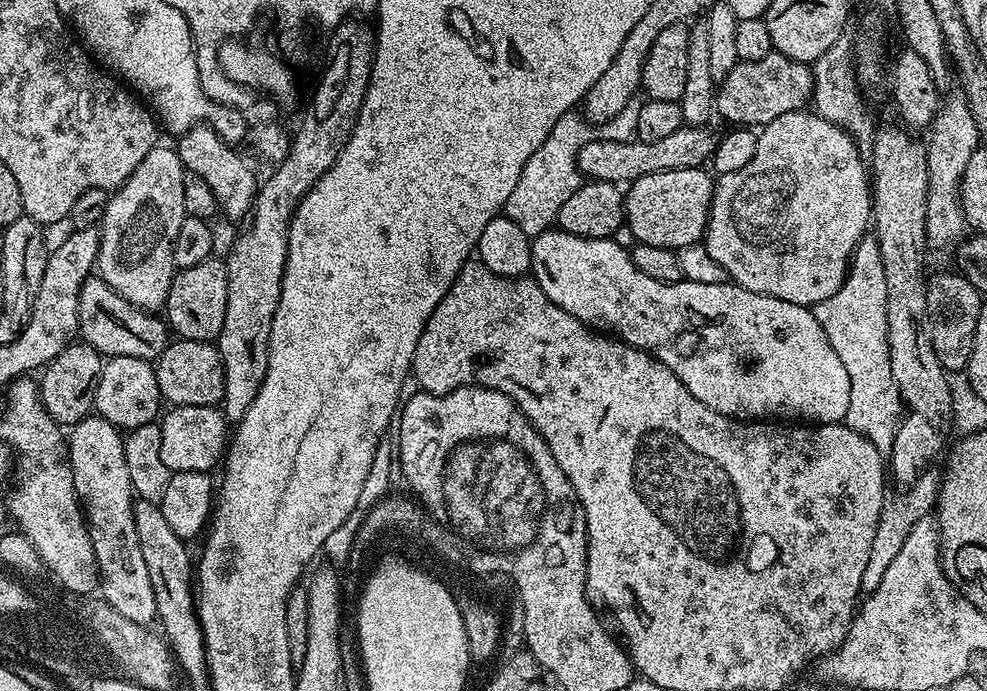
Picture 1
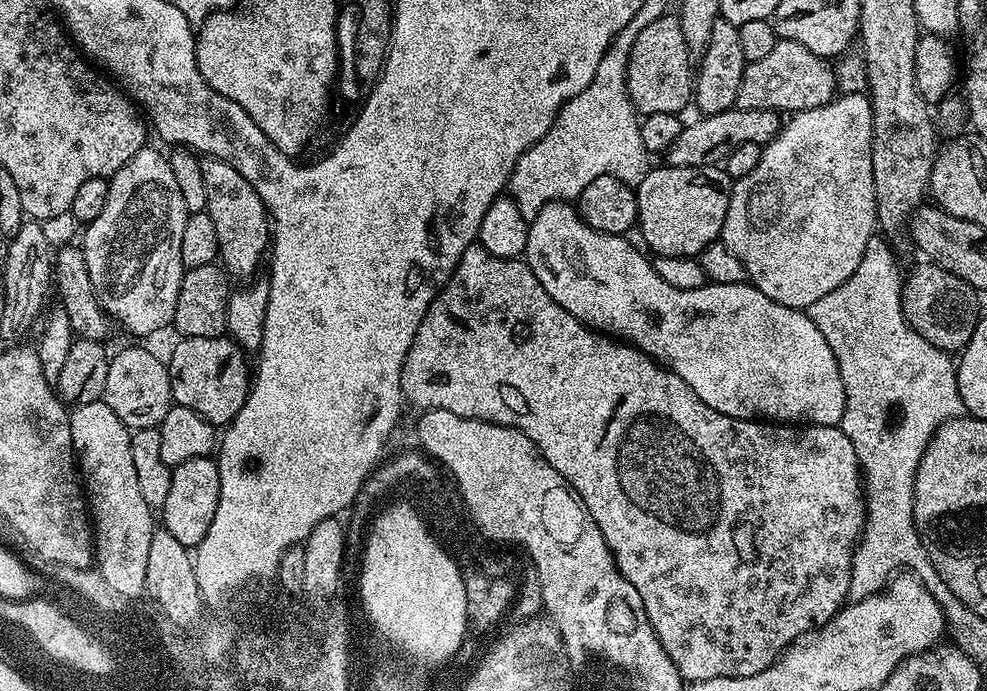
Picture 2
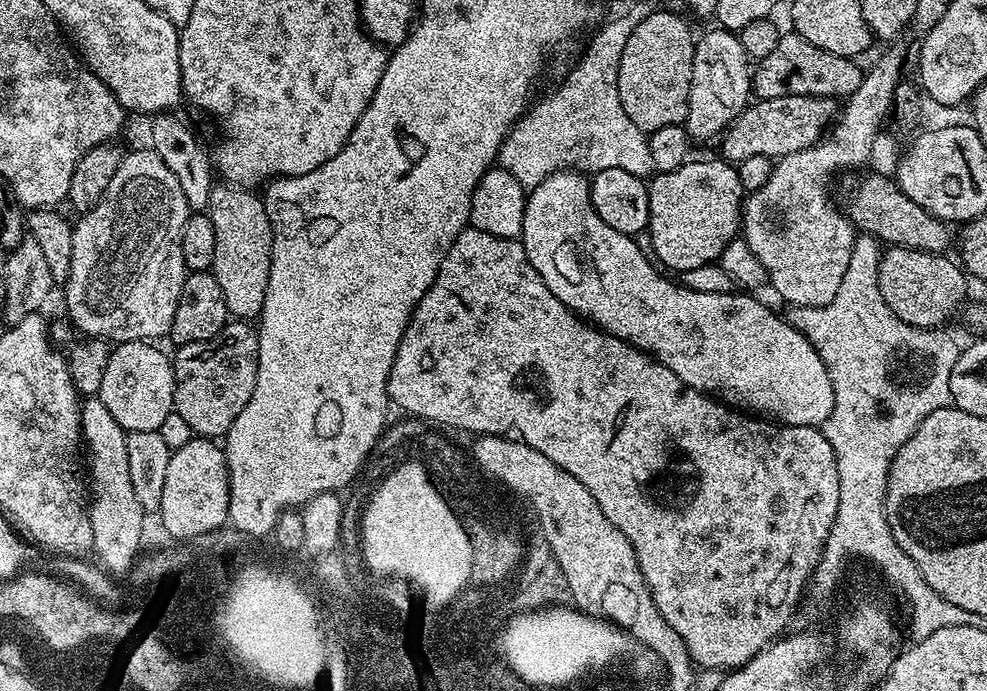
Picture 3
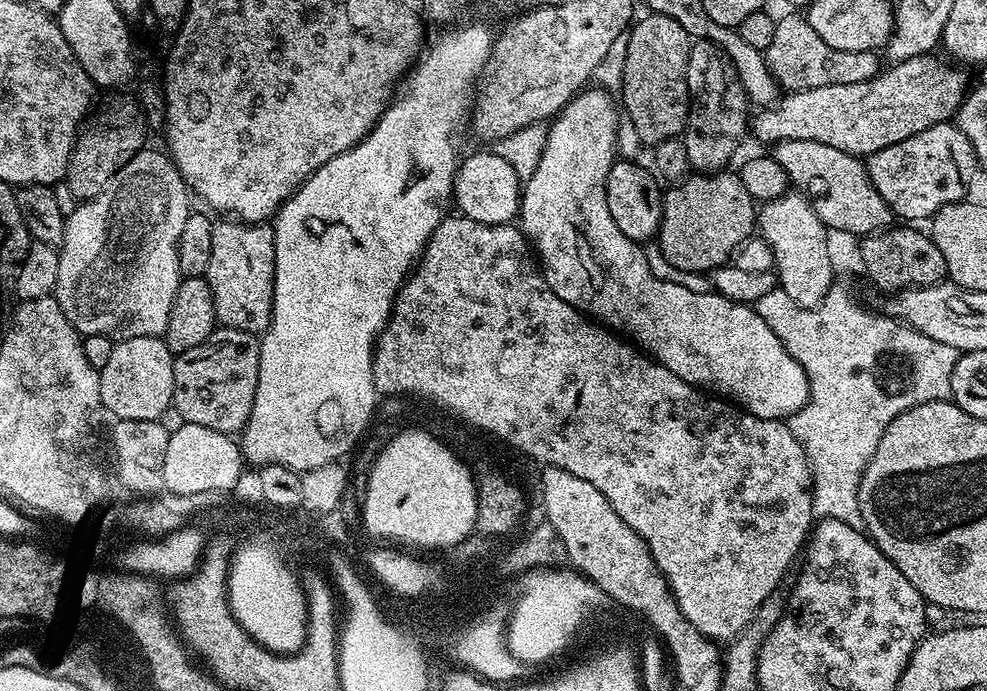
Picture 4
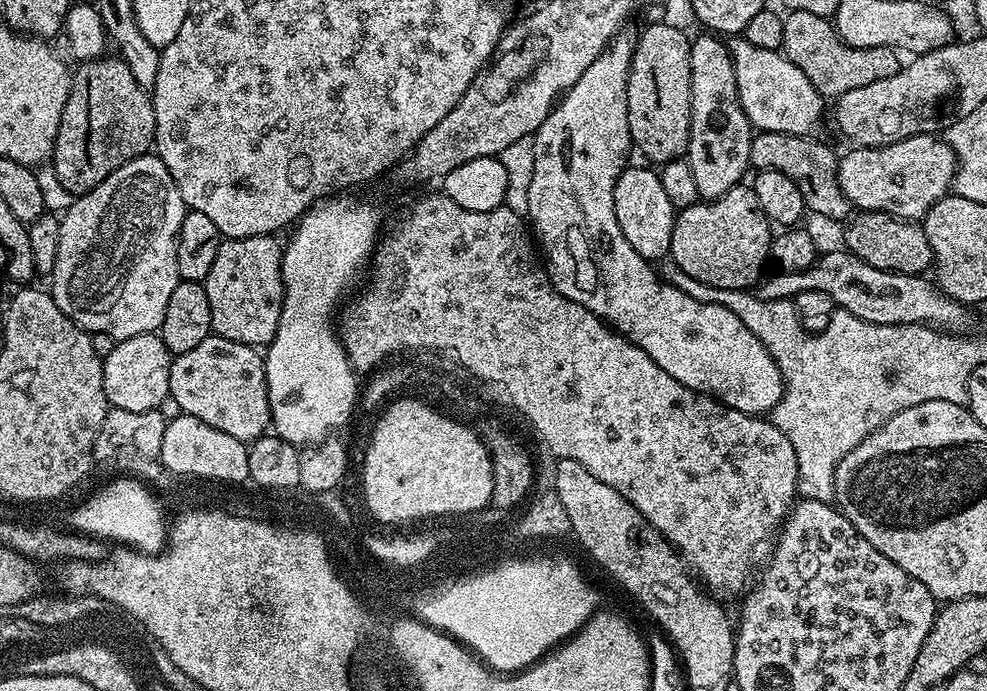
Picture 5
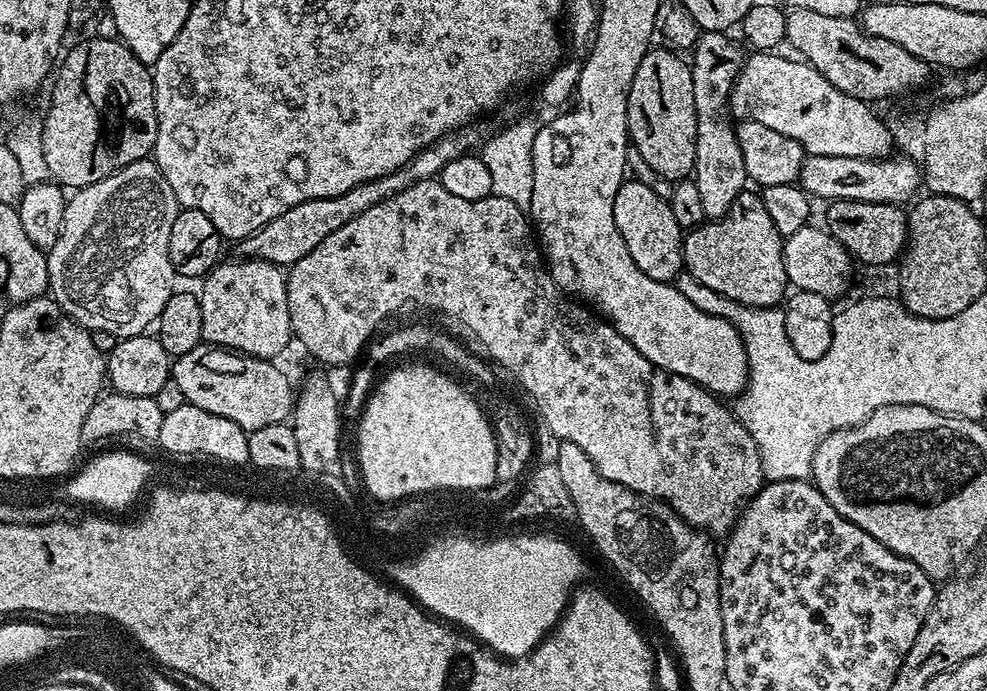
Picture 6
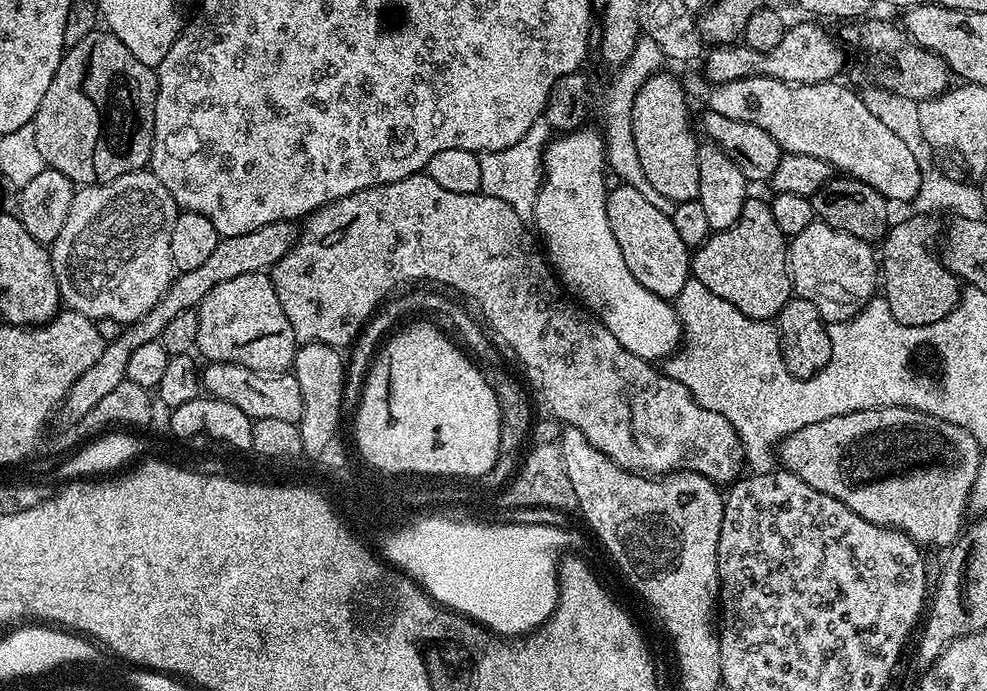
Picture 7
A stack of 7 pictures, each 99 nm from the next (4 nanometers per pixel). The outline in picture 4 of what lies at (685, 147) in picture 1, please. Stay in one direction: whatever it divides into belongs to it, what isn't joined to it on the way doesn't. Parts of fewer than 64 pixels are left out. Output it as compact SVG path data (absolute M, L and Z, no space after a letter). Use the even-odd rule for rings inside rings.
M936 54L915 56L895 63L889 72L888 69L881 71L880 75L866 82L854 82L850 86L814 86L803 88L800 92L788 92L781 95L775 104L757 111L760 113L751 117L751 135L756 135L765 146L787 140L822 142L826 146L834 146L834 150L867 158L873 152L886 150L886 146L894 146L922 130L930 130L930 126L951 121L959 112L970 83L959 72L959 67L953 66L947 59L944 60L939 60Z

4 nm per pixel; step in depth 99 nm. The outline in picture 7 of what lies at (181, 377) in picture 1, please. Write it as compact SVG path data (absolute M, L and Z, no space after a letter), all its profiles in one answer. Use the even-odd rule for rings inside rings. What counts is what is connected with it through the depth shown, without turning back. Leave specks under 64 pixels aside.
M209 363L202 372L202 388L207 395L238 406L242 414L251 420L279 418L285 422L299 425L302 418L302 390L292 374L265 374L243 368L237 364Z

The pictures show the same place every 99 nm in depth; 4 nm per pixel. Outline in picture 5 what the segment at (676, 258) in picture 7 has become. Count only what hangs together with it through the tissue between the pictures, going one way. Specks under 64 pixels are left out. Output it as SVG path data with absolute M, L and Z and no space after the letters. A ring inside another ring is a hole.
M625 167L624 173L614 182L614 218L626 234L626 242L642 254L649 262L660 262L670 253L670 238L674 230L676 212L670 198L666 198L666 189L660 181L659 171L648 168ZM652 170L652 172L651 172Z

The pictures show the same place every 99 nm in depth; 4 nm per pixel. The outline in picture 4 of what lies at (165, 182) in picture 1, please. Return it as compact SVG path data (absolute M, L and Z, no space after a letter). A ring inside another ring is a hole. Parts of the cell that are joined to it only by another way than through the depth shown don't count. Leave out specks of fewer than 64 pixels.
M142 150L126 166L122 166L110 178L110 182L92 200L77 203L74 214L66 217L64 222L64 241L59 244L58 251L58 278L56 279L55 297L58 306L62 306L62 314L76 327L77 332L84 336L108 336L112 341L119 342L130 338L142 338L143 336L163 337L166 326L170 322L170 306L174 306L174 294L178 294L178 286L181 282L180 267L178 266L178 254L176 243L182 234L182 226L186 226L186 218L190 215L188 200L190 201L190 189L180 176L176 165L163 151L148 152Z

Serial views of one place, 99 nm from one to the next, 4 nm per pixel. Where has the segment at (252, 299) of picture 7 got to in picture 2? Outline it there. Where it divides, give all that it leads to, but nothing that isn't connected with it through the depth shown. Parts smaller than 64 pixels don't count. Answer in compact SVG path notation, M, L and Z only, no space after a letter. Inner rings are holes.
M205 156L200 161L202 166L202 182L206 186L206 211L209 218L214 221L214 231L218 233L218 246L220 247L219 263L229 277L240 279L240 282L255 277L260 263L265 263L266 253L270 248L270 217L264 207L262 198L226 162L213 156Z

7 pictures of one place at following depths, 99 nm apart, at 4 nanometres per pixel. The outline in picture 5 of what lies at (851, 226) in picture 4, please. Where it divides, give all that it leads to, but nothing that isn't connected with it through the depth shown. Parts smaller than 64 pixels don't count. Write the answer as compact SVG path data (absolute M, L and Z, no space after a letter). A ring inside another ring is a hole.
M757 131L750 142L750 165L756 170L778 170L791 178L794 186L802 190L805 209L817 212L828 220L847 221L850 216L850 202L838 186L836 177L837 153L832 153L820 140L811 135L795 136L785 132Z

